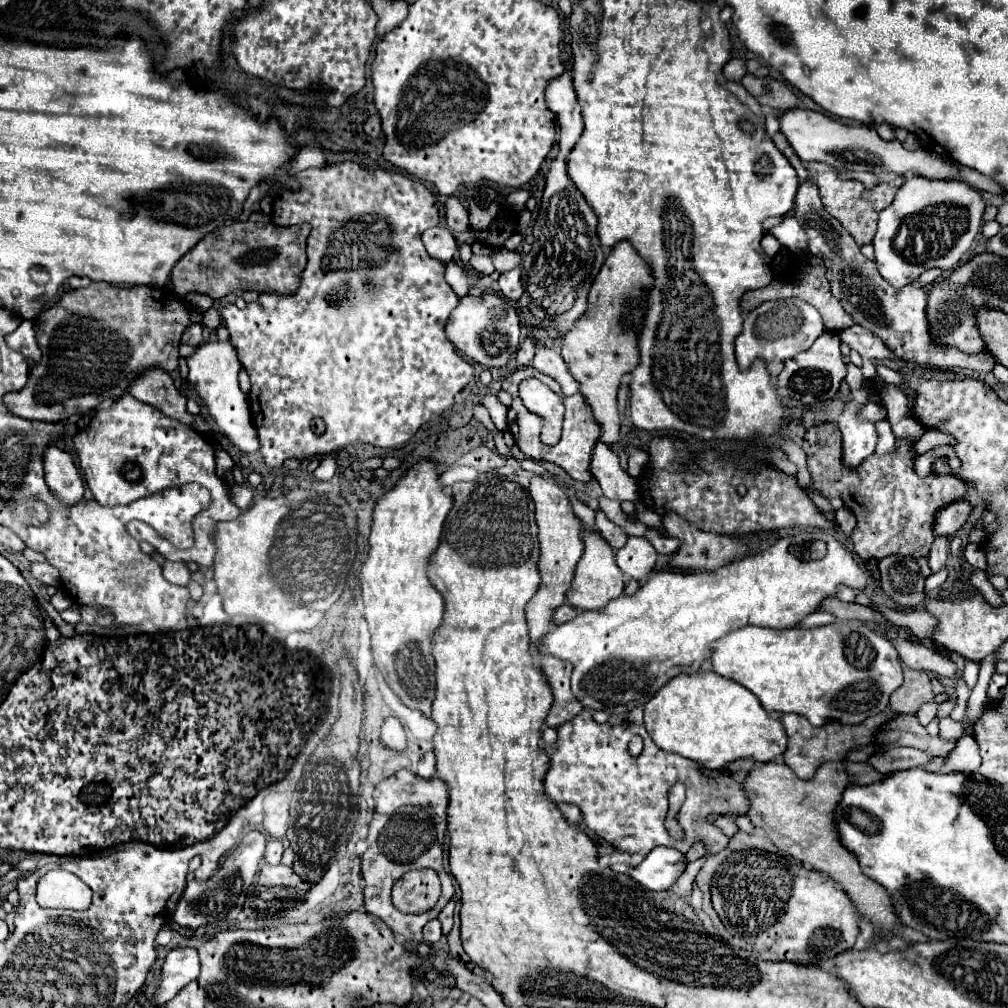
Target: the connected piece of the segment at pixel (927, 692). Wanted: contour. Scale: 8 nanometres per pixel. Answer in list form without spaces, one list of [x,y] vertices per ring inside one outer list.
[[[904,667],[904,683],[898,691],[892,693],[890,709],[896,715],[898,713],[916,715],[918,709],[924,703],[934,701],[934,697],[936,695],[934,695],[934,689],[932,689],[932,683],[930,683],[930,673]]]

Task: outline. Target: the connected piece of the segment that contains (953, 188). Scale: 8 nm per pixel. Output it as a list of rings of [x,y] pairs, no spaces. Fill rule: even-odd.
[[[914,175],[904,181],[904,185],[898,189],[892,205],[880,213],[878,219],[878,231],[872,241],[876,251],[876,267],[886,281],[890,281],[894,287],[904,287],[918,279],[918,275],[926,269],[938,267],[938,269],[954,269],[962,255],[970,249],[974,237],[978,235],[982,227],[982,215],[984,215],[984,199],[982,195],[972,189],[968,183],[958,179],[926,179],[922,175]]]

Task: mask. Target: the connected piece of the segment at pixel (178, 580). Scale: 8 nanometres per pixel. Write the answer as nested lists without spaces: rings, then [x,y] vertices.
[[[166,561],[162,571],[164,571],[164,577],[174,585],[188,585],[190,575],[192,575],[190,569],[186,567],[186,563],[170,563],[170,561]]]

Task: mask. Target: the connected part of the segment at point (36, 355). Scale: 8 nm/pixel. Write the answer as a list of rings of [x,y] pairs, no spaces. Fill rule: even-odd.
[[[22,321],[20,327],[6,337],[6,345],[12,347],[14,351],[20,351],[30,363],[40,363],[42,351],[36,343],[32,321]]]

